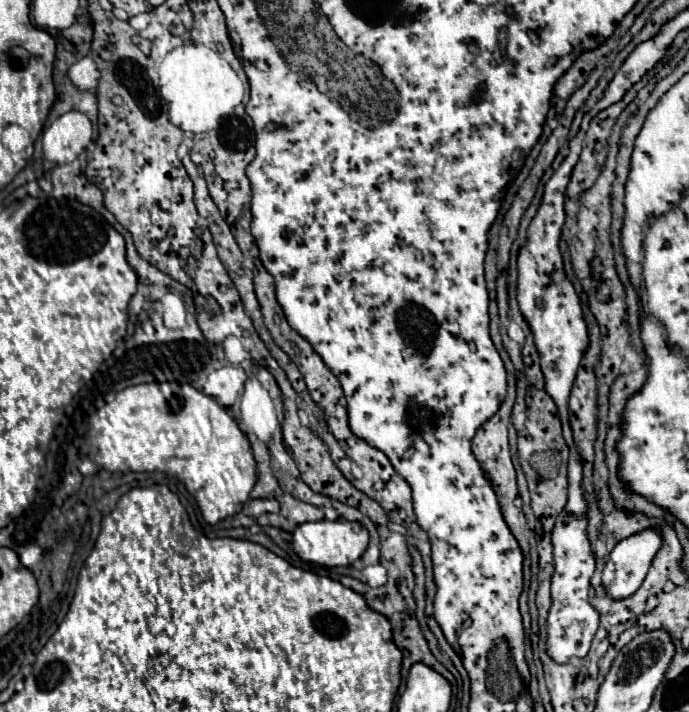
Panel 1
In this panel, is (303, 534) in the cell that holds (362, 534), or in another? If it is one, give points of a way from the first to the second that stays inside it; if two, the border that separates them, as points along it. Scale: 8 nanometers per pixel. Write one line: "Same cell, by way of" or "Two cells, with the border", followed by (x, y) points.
Same cell, by way of (349, 536), (326, 526)

